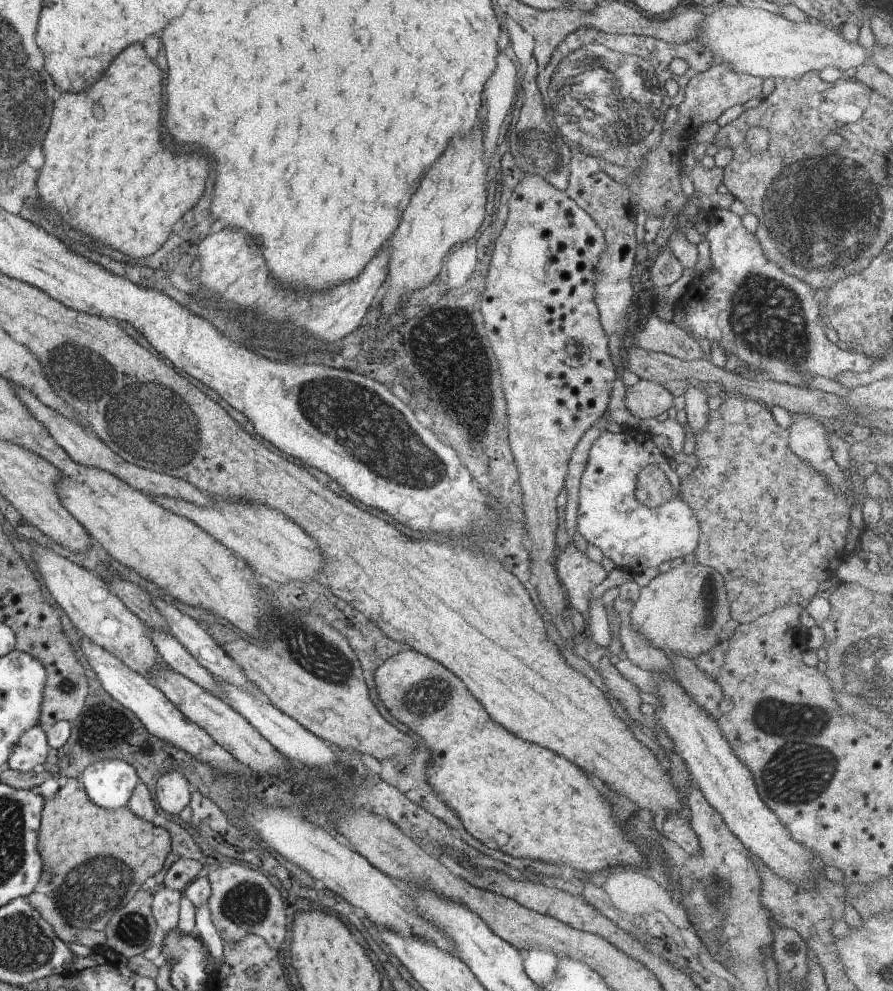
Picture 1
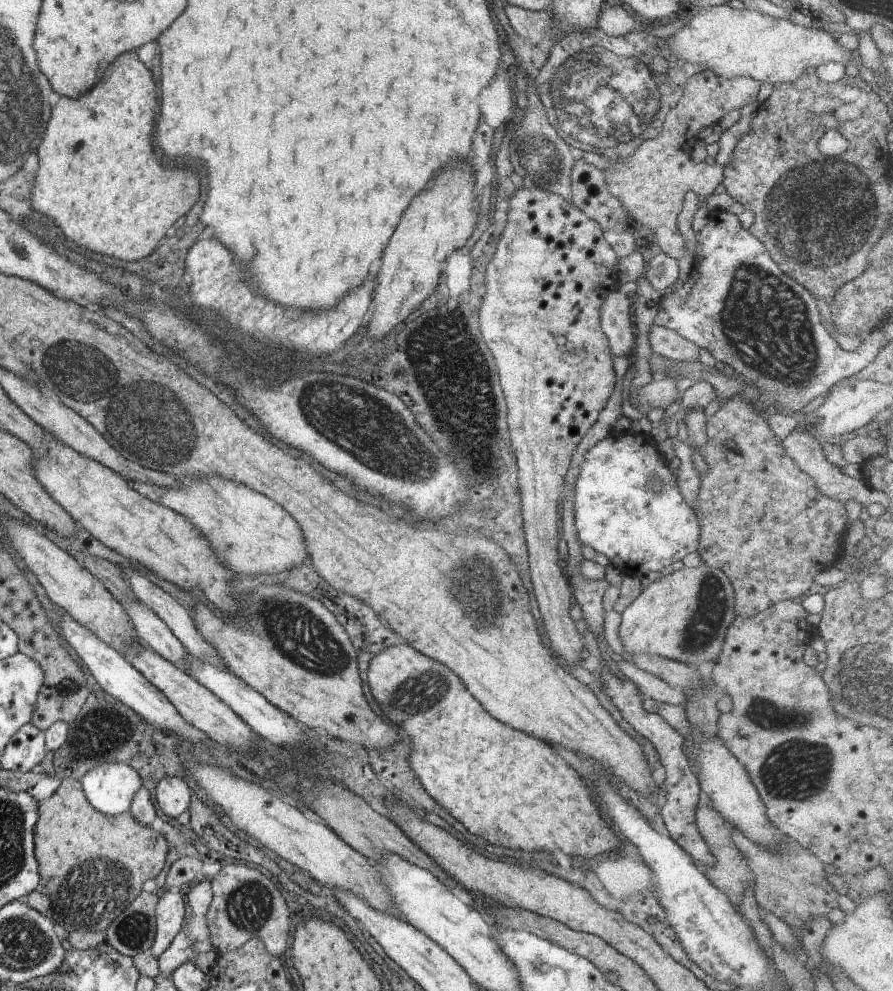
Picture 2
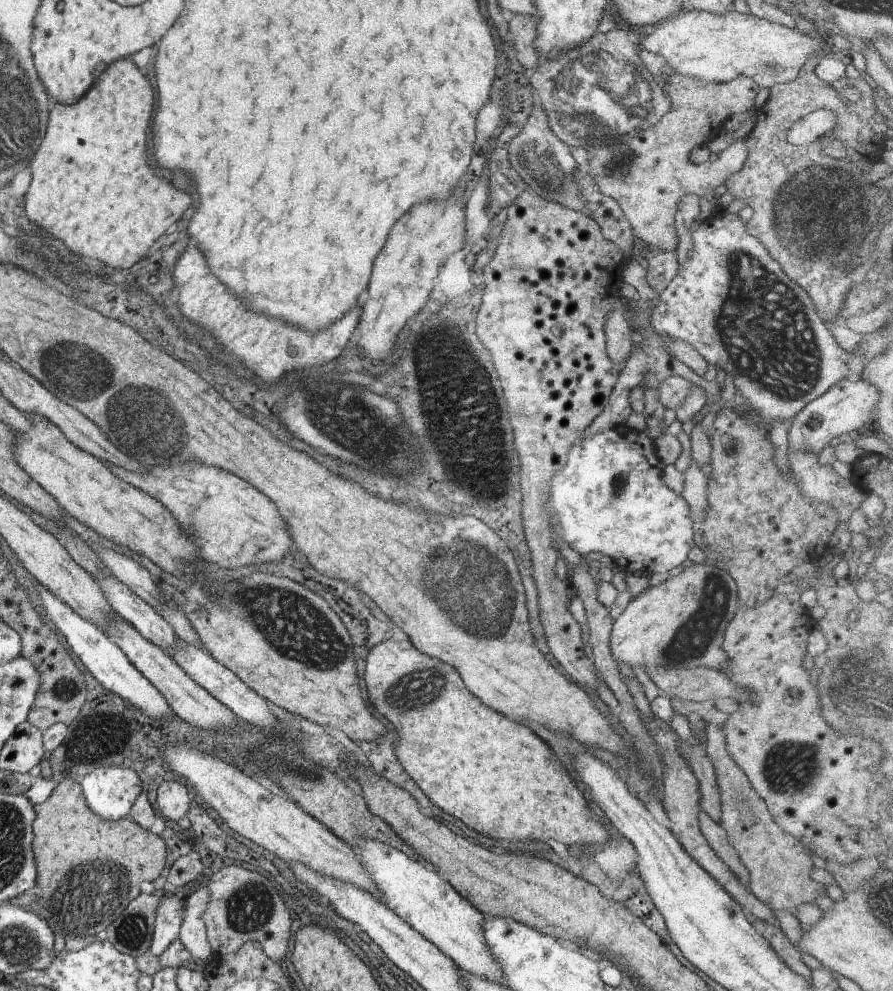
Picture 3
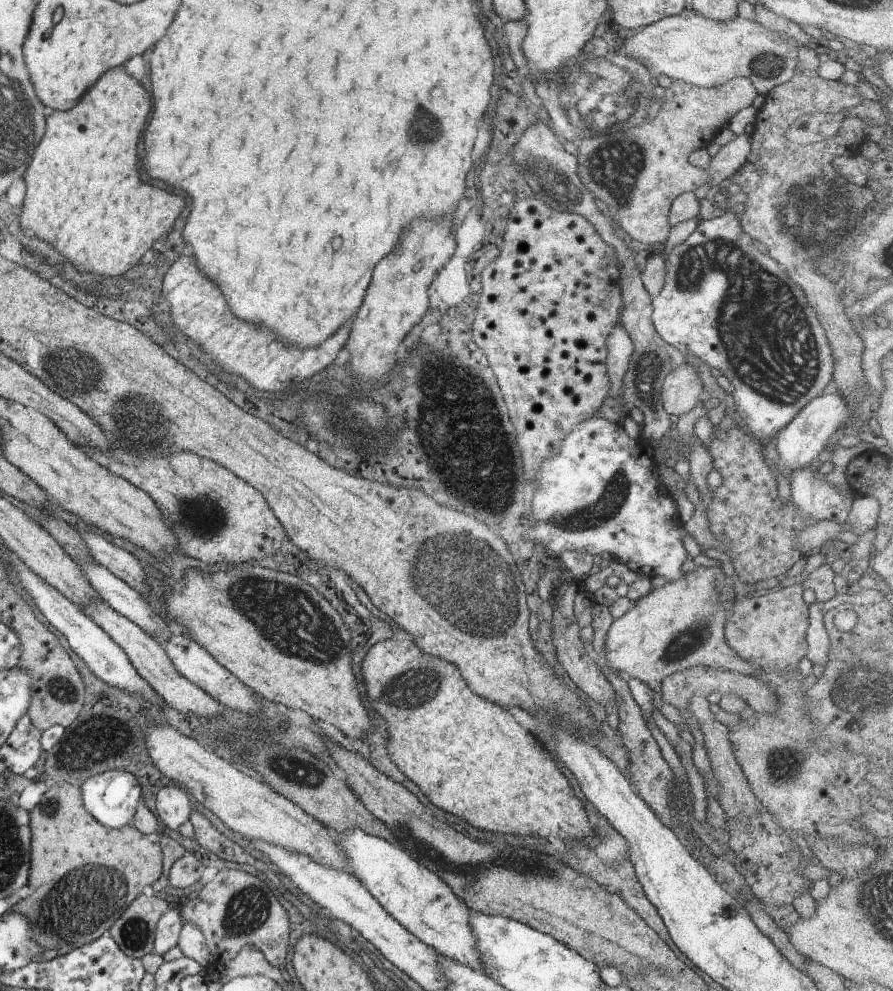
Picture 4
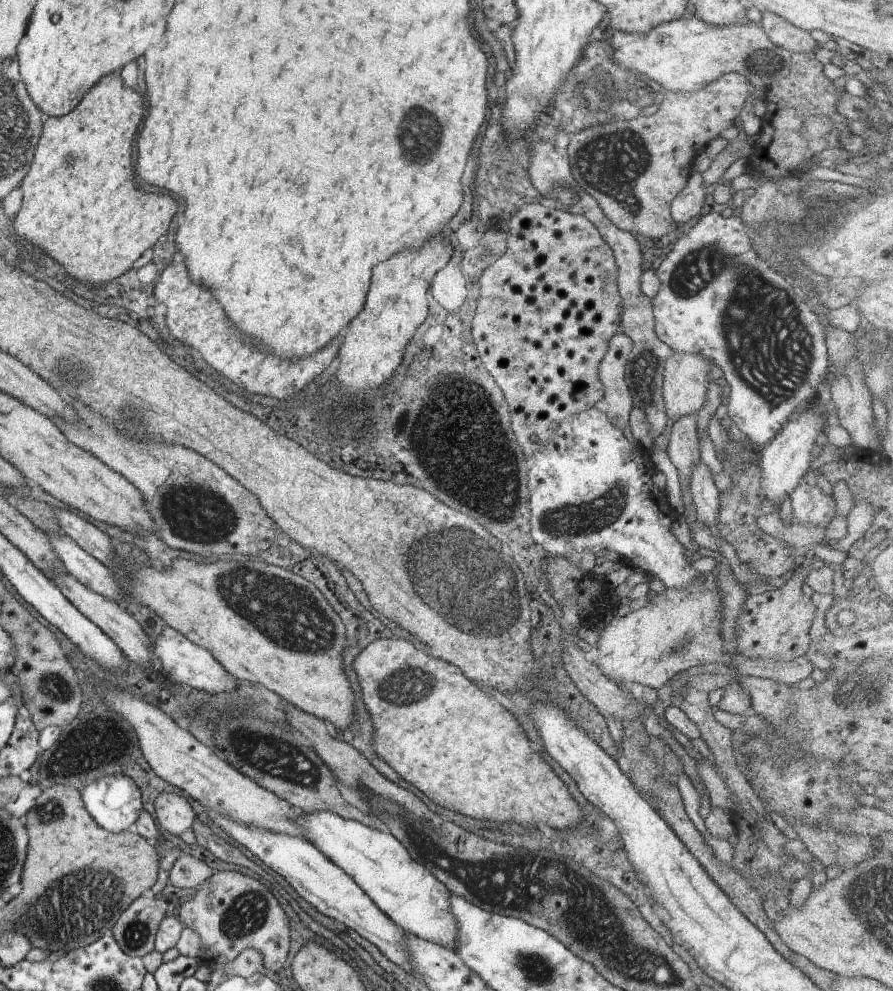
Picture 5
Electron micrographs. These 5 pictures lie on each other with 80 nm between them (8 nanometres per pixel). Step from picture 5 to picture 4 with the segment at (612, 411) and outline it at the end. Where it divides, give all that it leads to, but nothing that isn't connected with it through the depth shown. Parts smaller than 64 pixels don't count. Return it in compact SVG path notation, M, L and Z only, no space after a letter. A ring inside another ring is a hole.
M619 321L618 324L613 326L607 338L607 367L611 382L608 396L614 396L619 399L619 392L623 386L622 379L629 367L632 353L632 339Z

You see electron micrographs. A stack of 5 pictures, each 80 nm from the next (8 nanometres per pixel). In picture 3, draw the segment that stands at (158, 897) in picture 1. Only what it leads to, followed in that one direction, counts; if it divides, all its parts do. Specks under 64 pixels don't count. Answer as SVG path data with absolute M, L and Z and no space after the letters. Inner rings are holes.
M170 890L158 905L153 939L148 952L159 957L178 939L184 917L185 900L181 900Z

